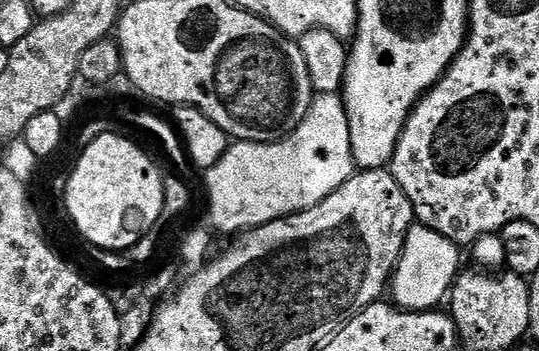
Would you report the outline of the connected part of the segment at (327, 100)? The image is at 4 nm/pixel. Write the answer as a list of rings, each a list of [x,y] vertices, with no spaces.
[[[317,93],[313,96],[306,119],[302,119],[300,126],[289,137],[283,137],[280,141],[236,141],[229,144],[222,159],[218,159],[218,163],[207,170],[208,217],[212,220],[211,228],[239,235],[274,219],[306,211],[322,203],[326,195],[338,191],[338,187],[342,187],[342,183],[346,183],[346,179],[350,179],[357,169],[350,147],[350,129],[343,96],[340,93]]]

